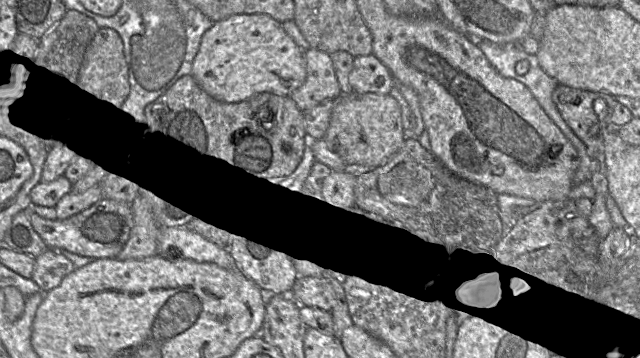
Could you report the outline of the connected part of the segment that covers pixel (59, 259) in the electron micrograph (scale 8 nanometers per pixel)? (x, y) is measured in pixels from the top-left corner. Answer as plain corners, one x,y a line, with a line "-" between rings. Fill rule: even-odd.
48,248
35,258
32,279
47,293
58,286
64,277
76,269
74,264
58,250

